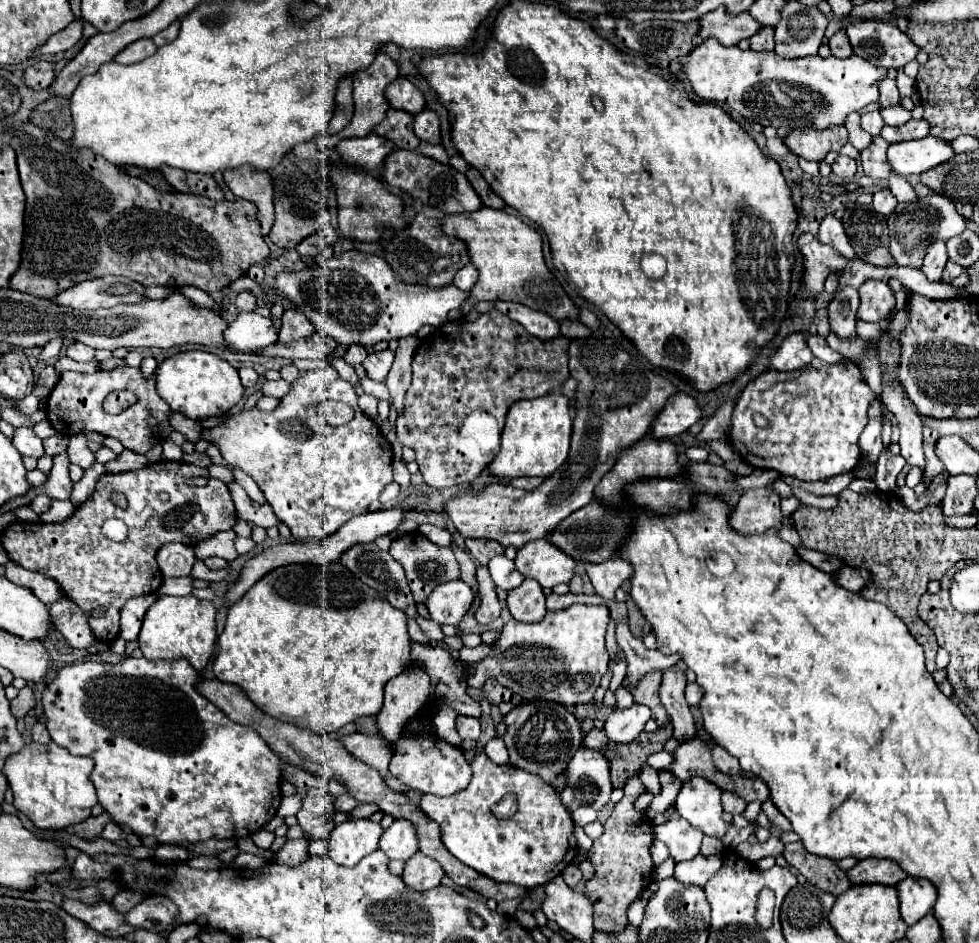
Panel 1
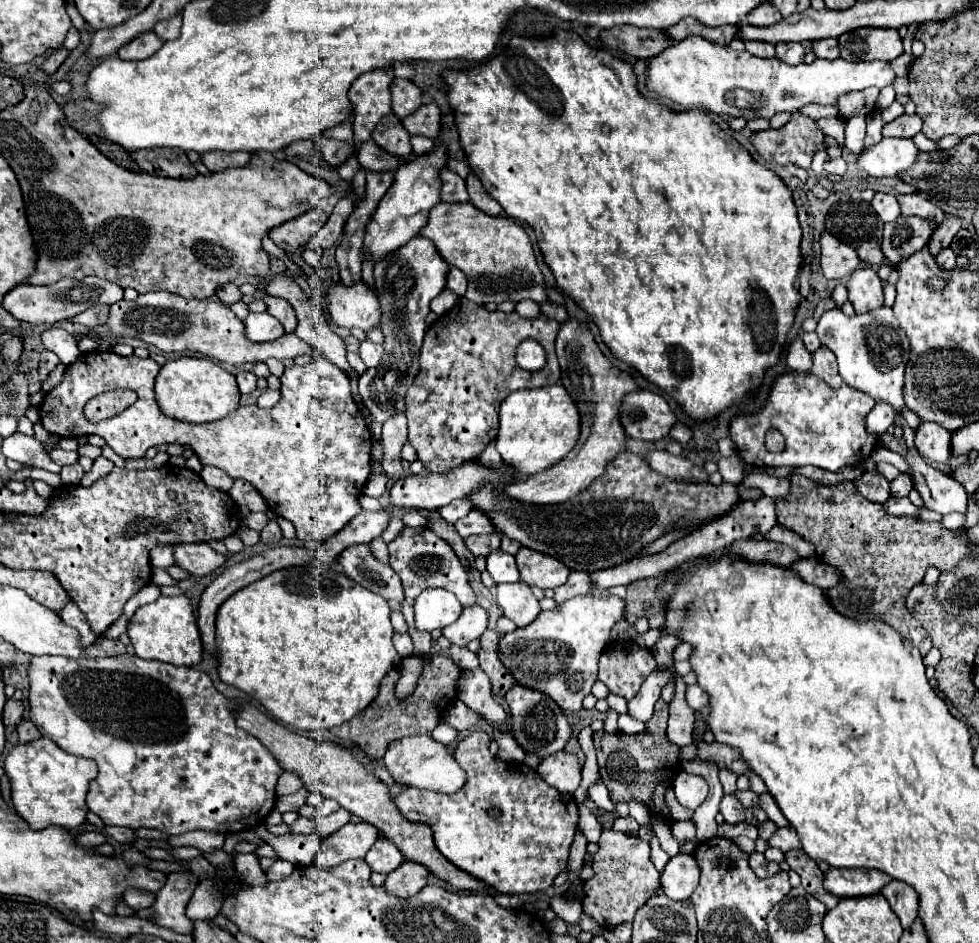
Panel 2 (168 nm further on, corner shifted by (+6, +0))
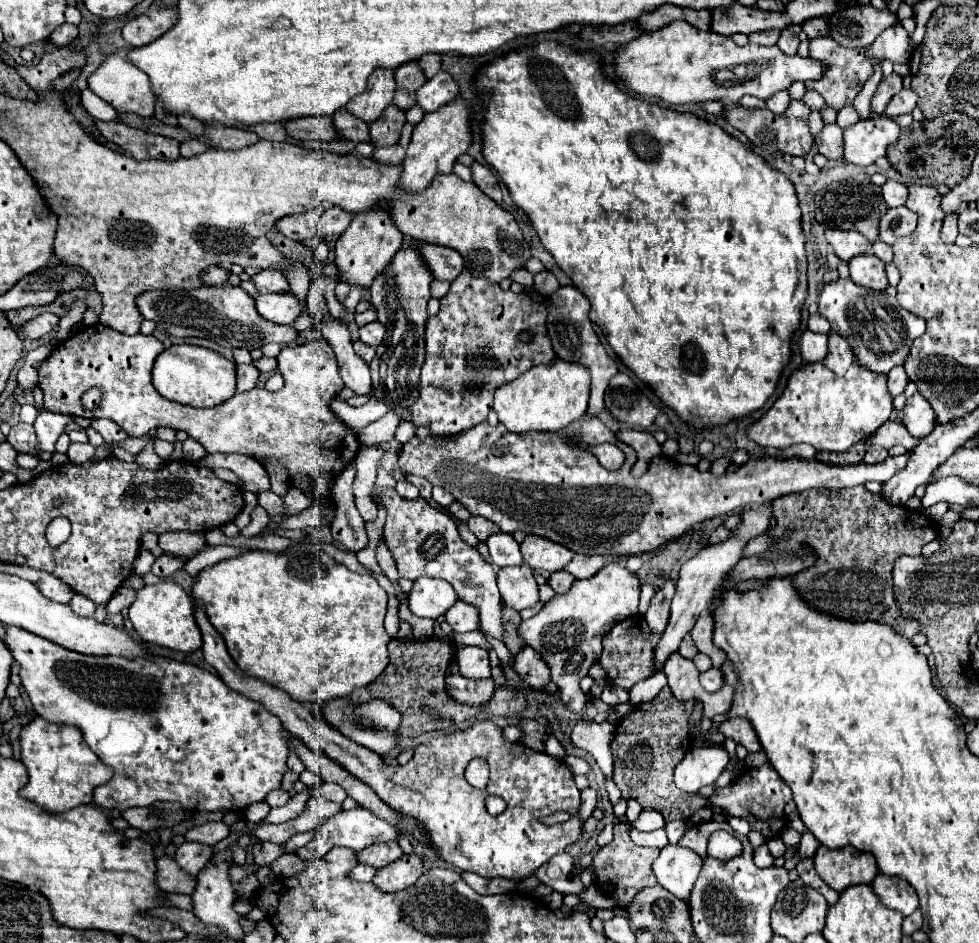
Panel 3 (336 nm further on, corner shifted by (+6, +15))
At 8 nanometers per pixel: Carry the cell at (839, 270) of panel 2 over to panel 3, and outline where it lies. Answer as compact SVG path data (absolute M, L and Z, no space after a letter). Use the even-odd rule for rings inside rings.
M827 230L827 242L833 246L835 254L849 262L851 258L859 256L859 254L865 254L871 246L871 242L867 238L863 238L857 230Z

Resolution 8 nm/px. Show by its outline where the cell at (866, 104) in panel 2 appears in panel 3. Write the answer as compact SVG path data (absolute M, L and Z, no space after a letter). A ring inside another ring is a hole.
M823 36L823 38L813 38L809 42L809 58L825 62L825 72L819 80L811 80L807 82L807 90L815 90L825 98L825 102L829 106L833 106L835 110L841 110L847 106L847 90L849 84L851 88L859 88L861 84L865 84L865 80L873 74L873 64L867 60L863 50L855 50L855 48L843 48L841 44L837 44L831 36Z

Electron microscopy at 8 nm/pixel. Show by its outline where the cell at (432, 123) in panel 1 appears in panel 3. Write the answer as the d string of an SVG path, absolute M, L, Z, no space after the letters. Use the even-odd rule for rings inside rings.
M439 72L435 74L431 80L427 80L427 84L423 84L417 90L417 104L425 110L425 112L433 112L439 106L455 100L459 94L459 86L453 80L453 76L449 72Z

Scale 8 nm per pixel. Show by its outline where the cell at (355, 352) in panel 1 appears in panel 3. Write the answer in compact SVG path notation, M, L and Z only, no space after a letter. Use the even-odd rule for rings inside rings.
M355 340L355 342L353 342L353 348L355 348L355 352L357 352L365 362L371 362L371 360L375 358L375 348L367 346L367 344L361 342L361 340Z

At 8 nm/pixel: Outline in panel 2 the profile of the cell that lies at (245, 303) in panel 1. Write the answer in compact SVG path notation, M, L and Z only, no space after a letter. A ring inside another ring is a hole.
M227 283L225 287L221 287L221 289L217 291L217 297L219 297L225 305L233 305L233 303L241 301L241 291L239 291L239 287L235 287L233 283Z

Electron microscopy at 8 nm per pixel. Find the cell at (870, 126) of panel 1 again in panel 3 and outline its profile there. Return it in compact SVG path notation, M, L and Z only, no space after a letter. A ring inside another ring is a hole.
M853 106L843 108L843 110L837 112L837 124L839 124L841 128L845 128L847 124L855 124L855 120L859 120L859 114L855 112Z

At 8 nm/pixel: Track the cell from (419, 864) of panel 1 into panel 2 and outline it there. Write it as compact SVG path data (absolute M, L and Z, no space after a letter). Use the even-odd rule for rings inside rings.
M405 861L403 867L391 871L385 881L385 889L397 897L413 897L427 885L429 869L425 865Z

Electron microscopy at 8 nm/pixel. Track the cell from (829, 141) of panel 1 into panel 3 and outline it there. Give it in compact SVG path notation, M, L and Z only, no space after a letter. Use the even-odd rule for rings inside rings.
M791 100L789 108L779 116L773 114L769 108L747 110L743 106L727 106L723 110L723 118L731 126L741 130L755 146L761 146L765 152L781 152L781 154L789 154L789 156L805 156L809 152L809 148L813 146L813 136L809 132L809 124L807 124L809 112L811 110L803 102Z

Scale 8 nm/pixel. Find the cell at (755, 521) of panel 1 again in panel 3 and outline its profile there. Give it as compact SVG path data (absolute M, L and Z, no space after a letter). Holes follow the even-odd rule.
M575 554L573 560L563 570L573 574L575 578L589 578L595 572L599 572L599 568L603 568L611 562L619 562L619 558L617 556L579 556L579 554Z

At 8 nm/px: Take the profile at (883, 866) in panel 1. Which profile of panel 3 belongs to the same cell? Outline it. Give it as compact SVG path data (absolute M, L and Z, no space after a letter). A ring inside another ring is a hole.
M821 846L813 860L821 880L835 892L843 892L855 884L871 884L879 872L875 858L853 846L843 846L837 850Z

